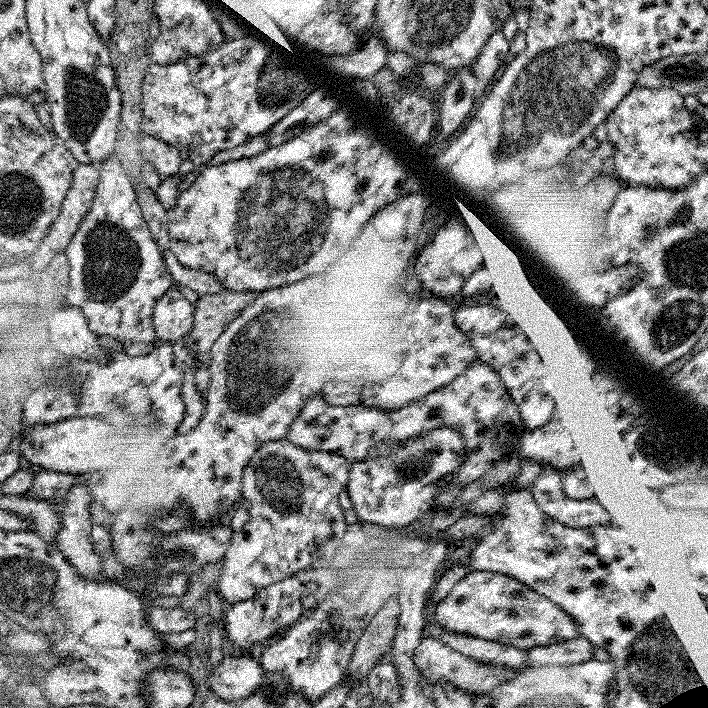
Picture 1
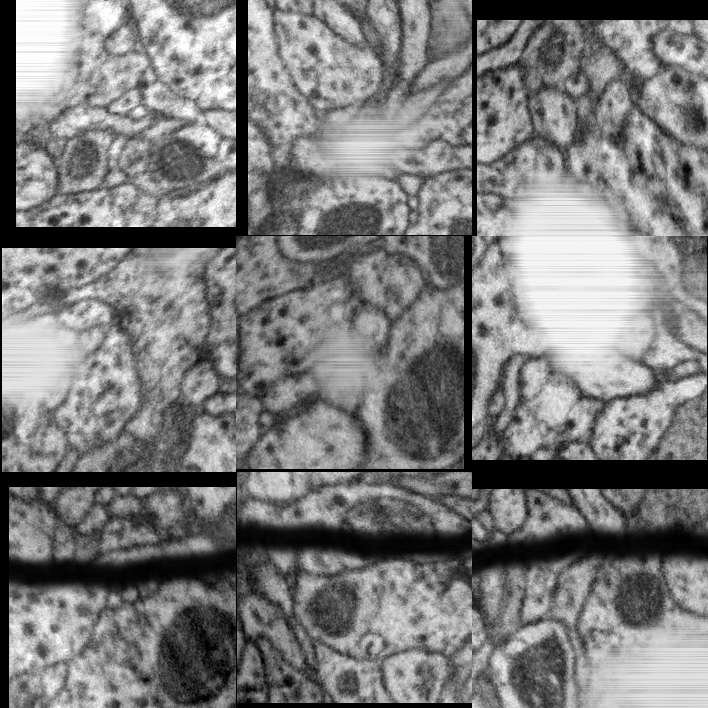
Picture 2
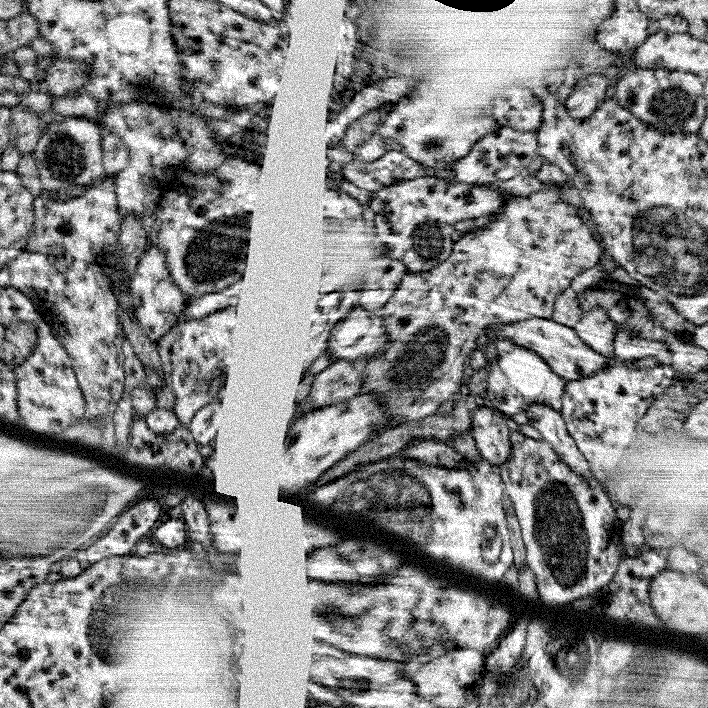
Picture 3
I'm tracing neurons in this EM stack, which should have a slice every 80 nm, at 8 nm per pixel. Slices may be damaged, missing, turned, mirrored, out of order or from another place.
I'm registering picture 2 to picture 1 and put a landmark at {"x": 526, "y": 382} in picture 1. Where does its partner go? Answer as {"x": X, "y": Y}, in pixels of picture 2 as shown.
{"x": 222, "y": 289}

